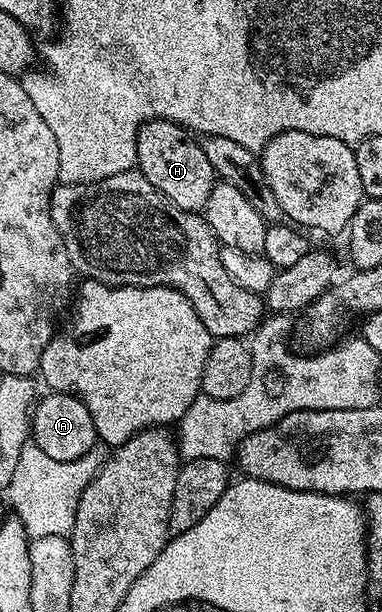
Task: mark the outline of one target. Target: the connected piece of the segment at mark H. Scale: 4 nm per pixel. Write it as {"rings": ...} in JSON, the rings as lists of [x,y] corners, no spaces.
{"rings":[[[151,117],[136,136],[136,168],[146,177],[148,184],[164,192],[176,208],[191,212],[205,211],[216,175],[212,164],[208,164],[208,156],[204,156],[201,141],[186,127],[166,118]]]}

